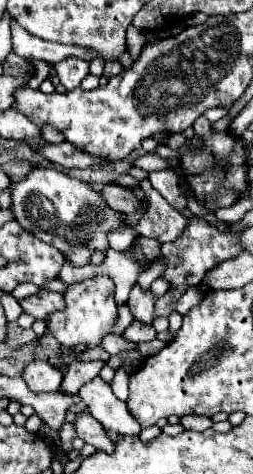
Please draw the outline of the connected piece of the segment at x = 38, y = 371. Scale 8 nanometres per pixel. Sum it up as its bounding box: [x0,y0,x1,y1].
[23,360,63,394]

